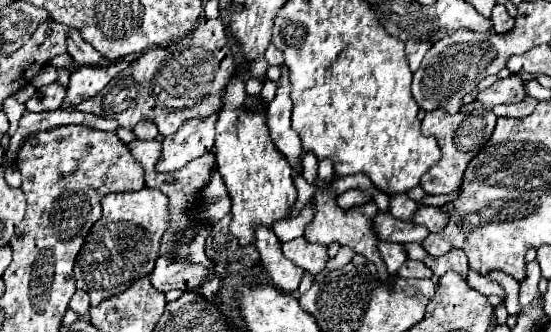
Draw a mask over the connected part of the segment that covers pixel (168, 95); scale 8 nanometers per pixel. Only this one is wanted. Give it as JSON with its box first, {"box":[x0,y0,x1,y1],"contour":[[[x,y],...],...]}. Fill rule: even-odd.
{"box":[77,17,235,135],"contour":[[[221,17],[199,19],[195,29],[183,39],[165,47],[155,47],[135,57],[127,71],[121,71],[99,95],[85,99],[77,111],[115,119],[121,127],[133,129],[139,121],[151,119],[161,135],[175,133],[191,117],[207,117],[223,107],[227,83],[235,75],[235,63]]]}

